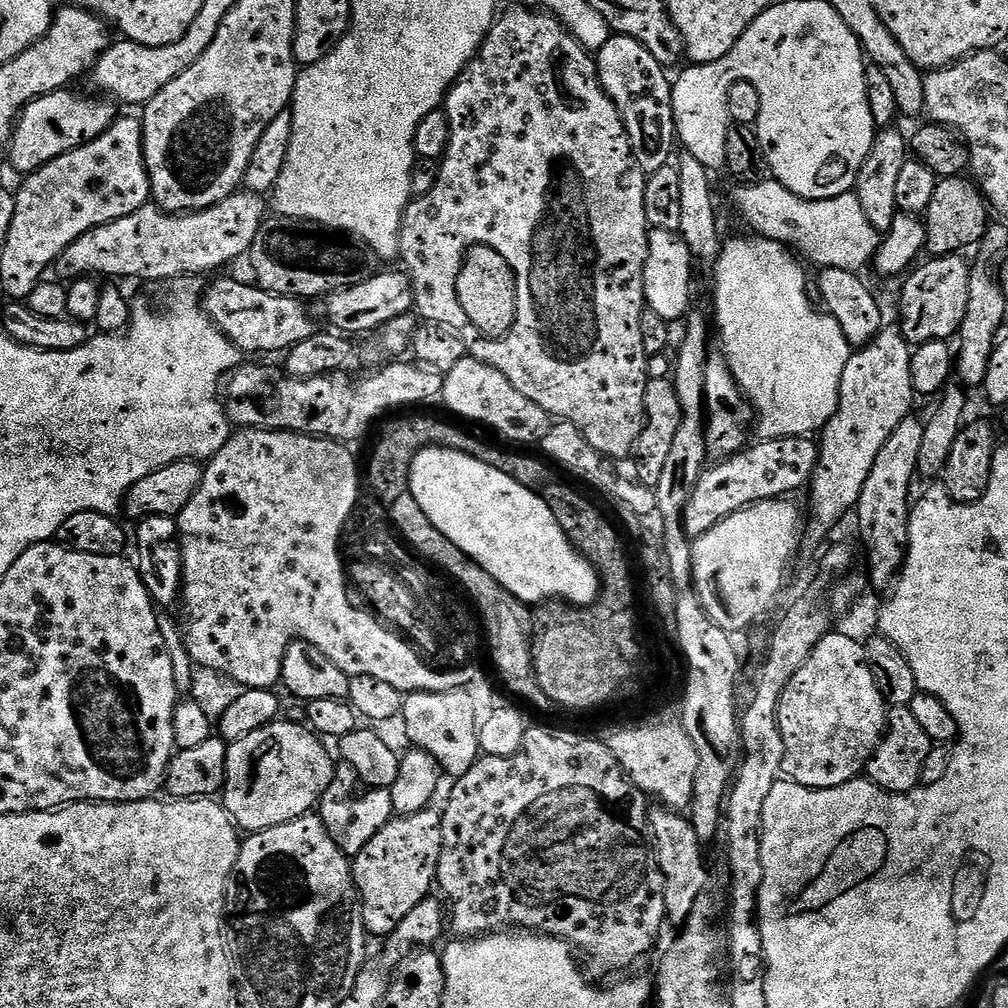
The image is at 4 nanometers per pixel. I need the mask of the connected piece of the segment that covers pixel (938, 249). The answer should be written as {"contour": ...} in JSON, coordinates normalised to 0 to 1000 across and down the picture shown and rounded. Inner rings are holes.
{"contour":[[[960,175],[934,176],[919,211],[921,223],[918,251],[922,255],[942,254],[969,245],[982,221],[982,206],[973,186]]]}

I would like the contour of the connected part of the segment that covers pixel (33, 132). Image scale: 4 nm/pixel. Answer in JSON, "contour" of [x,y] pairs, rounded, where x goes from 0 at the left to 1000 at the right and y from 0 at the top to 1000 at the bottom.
{"contour":[[[61,89],[40,95],[20,110],[6,156],[7,162],[12,162],[20,173],[36,171],[46,161],[97,137],[117,118],[116,104],[110,98],[99,93],[78,95],[71,90]]]}

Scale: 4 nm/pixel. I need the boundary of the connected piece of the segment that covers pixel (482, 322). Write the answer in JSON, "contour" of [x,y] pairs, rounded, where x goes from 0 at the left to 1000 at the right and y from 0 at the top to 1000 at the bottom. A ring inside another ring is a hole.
{"contour":[[[473,242],[465,246],[454,274],[454,296],[466,320],[488,336],[496,336],[512,317],[513,286],[508,265],[488,245]]]}

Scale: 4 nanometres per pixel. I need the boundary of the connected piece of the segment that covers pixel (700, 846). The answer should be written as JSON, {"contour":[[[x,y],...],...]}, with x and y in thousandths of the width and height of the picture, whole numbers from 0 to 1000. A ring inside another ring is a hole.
{"contour":[[[651,800],[644,805],[647,831],[651,834],[653,855],[657,859],[657,867],[661,871],[661,903],[669,914],[683,913],[688,903],[692,891],[699,888],[702,877],[702,861],[698,858],[699,838],[690,826],[686,813],[679,813],[674,805],[658,800]]]}

